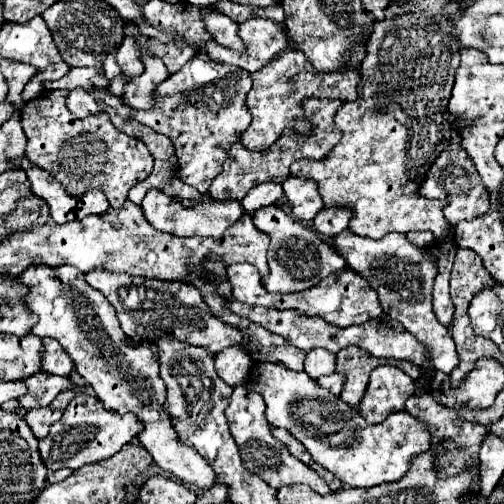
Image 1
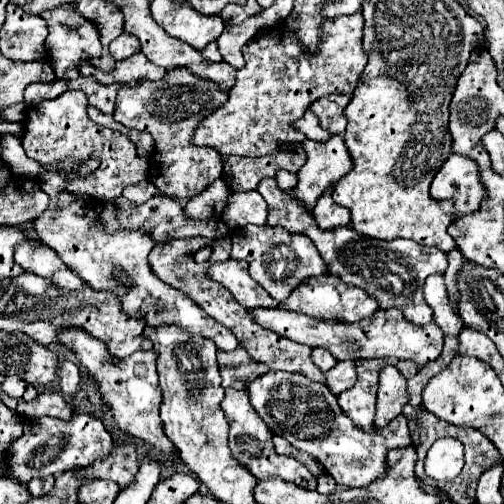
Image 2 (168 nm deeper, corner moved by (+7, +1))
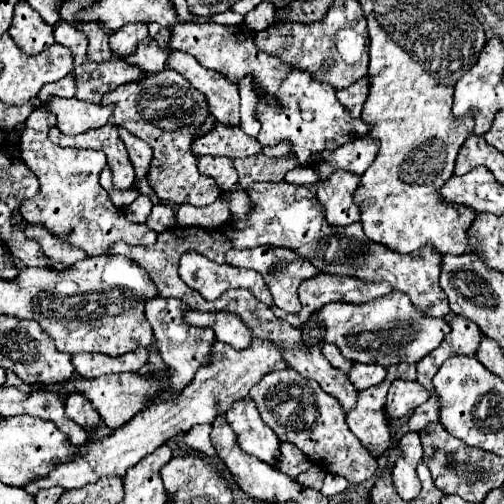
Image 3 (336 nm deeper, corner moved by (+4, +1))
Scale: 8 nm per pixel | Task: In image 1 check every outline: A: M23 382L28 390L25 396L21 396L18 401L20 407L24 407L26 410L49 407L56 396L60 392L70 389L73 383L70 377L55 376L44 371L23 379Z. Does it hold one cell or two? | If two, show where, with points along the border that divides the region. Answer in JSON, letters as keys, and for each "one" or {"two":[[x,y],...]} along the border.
{"A":"one"}

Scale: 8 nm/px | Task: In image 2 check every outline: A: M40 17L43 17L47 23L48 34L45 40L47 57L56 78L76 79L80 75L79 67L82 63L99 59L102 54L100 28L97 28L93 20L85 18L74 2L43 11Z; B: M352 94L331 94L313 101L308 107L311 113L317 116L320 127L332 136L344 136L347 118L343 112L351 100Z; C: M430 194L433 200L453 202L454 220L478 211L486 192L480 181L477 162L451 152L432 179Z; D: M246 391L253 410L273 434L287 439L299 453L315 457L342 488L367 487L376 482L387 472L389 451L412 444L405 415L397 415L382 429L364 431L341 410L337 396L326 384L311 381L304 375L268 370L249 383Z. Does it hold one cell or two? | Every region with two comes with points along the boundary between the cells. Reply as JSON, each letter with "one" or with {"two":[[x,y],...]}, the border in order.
{"A":"one","B":"one","C":"one","D":"one"}

